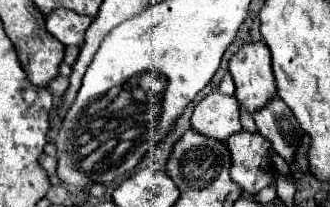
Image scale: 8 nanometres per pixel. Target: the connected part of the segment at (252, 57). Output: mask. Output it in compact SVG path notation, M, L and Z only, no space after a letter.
M265 42L241 46L229 60L229 72L235 80L235 96L243 108L255 112L277 96L271 56Z

